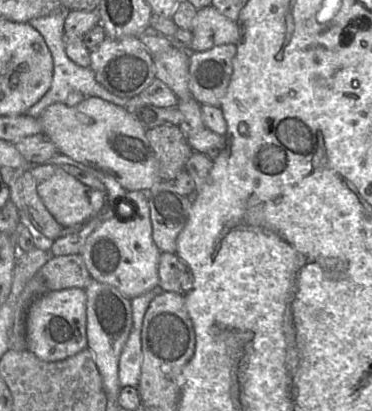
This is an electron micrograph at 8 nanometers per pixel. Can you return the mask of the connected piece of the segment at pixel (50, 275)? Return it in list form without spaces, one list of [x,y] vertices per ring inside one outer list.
[[[81,254],[52,257],[40,269],[47,290],[85,289],[93,280]]]

